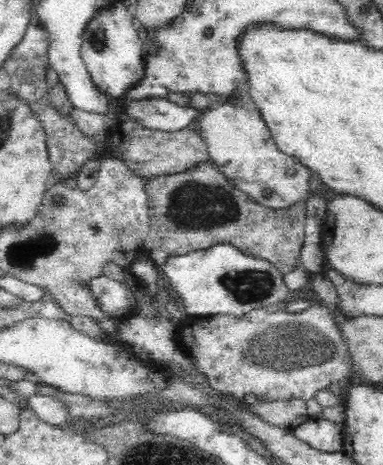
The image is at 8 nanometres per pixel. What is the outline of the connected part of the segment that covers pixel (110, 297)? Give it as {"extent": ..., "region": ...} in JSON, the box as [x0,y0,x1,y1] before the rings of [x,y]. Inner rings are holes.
{"extent":[90,274,145,320],"region":[[[130,274],[126,275],[124,284],[103,275],[91,281],[90,290],[106,315],[118,320],[139,314],[136,294],[145,287]]]}

